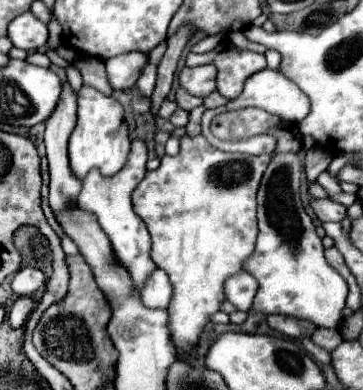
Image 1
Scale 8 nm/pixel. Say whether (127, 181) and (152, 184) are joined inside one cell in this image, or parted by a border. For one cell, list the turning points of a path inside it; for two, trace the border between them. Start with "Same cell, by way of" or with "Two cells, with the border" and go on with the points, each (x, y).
Two cells, with the border (147, 170), (146, 177), (132, 194), (132, 202), (136, 214), (142, 218), (146, 228), (148, 228), (148, 232), (150, 232), (150, 258), (156, 264)

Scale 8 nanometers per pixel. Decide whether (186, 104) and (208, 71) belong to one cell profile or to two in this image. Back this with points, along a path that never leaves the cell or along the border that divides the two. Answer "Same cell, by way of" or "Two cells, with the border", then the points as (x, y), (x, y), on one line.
Two cells, with the border (179, 87), (182, 87), (184, 90), (186, 90), (186, 92), (192, 94), (192, 96), (197, 96), (203, 99)

